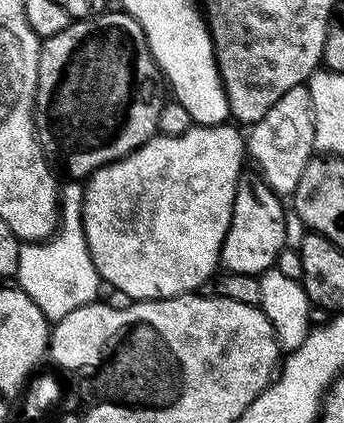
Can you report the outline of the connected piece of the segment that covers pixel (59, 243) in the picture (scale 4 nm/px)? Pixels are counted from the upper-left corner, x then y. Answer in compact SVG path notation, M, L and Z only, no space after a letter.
M75 181L68 184L61 191L61 218L55 234L46 242L24 242L19 248L17 286L33 300L37 309L41 309L41 313L49 321L58 321L65 317L65 313L73 313L73 309L96 302L100 298L101 280L93 265L93 257L89 253L89 245L83 232L83 187Z

